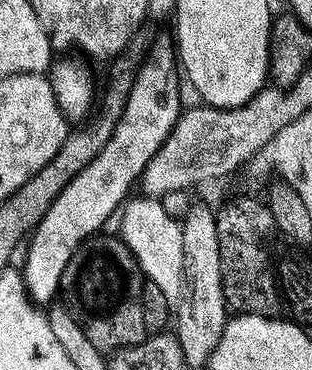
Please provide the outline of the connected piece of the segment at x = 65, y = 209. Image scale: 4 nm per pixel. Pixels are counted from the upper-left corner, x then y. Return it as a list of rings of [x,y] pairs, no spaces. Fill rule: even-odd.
[[[154,37],[137,71],[125,110],[111,140],[107,140],[107,144],[103,144],[103,152],[99,152],[99,156],[84,166],[65,185],[63,192],[59,192],[59,196],[55,196],[43,220],[31,231],[23,277],[25,290],[34,303],[49,304],[58,297],[61,277],[73,253],[82,242],[94,237],[113,213],[116,215],[122,209],[123,203],[130,197],[129,189],[138,185],[147,164],[155,152],[159,152],[181,116],[181,82],[183,86],[174,39]]]

